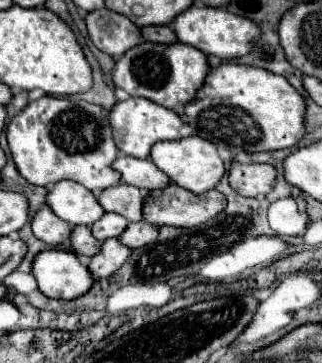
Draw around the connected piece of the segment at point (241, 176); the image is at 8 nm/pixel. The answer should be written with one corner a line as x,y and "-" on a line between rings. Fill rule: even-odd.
233,161
229,169
229,185
243,197
265,197
275,185
277,169
261,163
239,163

